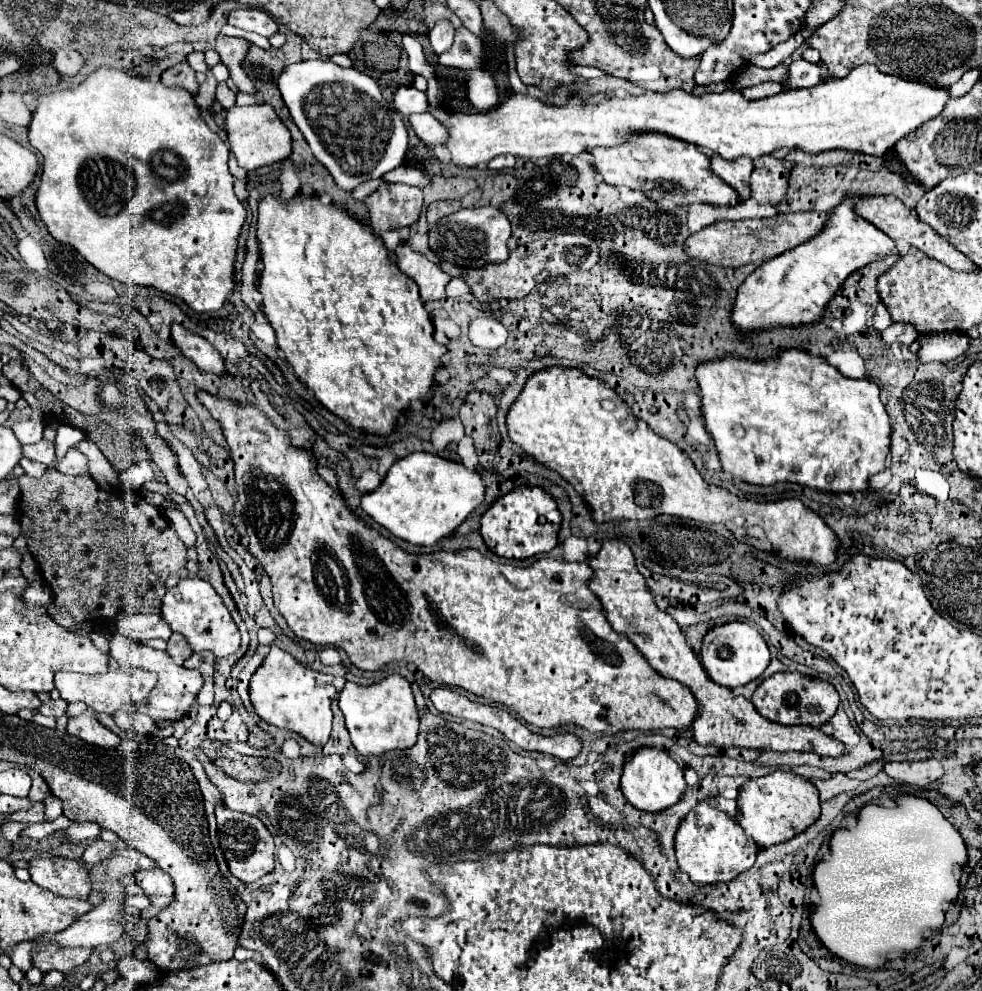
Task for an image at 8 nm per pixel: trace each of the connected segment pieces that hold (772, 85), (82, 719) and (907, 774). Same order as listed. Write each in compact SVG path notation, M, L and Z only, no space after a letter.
M762 82L762 84L756 84L756 86L750 86L750 88L744 88L742 94L750 100L758 100L758 98L766 98L766 96L774 96L782 90L782 84L780 82Z
M90 708L86 712L82 712L80 716L70 718L66 732L72 736L78 736L90 744L102 746L102 748L116 748L120 742L120 738L112 730L108 730L106 726L102 726L98 722L98 718L94 716L94 710L90 710Z
M936 758L914 760L914 762L888 762L884 764L884 772L892 778L916 786L926 786L928 782L934 782L944 774L942 764Z

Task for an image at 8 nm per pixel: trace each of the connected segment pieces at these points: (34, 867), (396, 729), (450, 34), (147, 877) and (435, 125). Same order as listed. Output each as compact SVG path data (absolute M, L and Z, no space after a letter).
M36 856L28 862L32 882L36 882L38 886L44 886L60 896L88 898L90 872L80 860L64 856L52 856L52 858Z
M392 674L372 686L358 686L352 682L346 682L338 706L346 718L346 728L350 732L354 748L362 756L378 756L388 750L404 750L416 744L418 734L418 712L414 704L414 696L410 690L410 684L404 676Z
M440 20L436 26L430 30L430 44L436 54L442 54L444 50L450 48L454 42L454 26L450 20Z
M160 868L138 870L134 876L136 876L136 882L142 886L146 896L172 896L174 894L172 878Z
M430 112L410 116L410 124L412 124L414 132L418 134L418 138L422 138L426 144L436 146L436 148L446 146L448 128L438 118L434 118Z

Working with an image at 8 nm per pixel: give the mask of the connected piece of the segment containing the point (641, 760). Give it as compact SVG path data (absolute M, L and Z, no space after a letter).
M638 748L624 758L622 768L622 794L638 810L660 812L674 806L686 790L686 780L680 764L676 764L666 750L658 748Z

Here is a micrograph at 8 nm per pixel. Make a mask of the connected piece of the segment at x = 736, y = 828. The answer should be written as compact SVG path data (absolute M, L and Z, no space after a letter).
M708 796L678 826L674 836L674 850L678 858L678 866L682 872L694 880L694 884L716 884L730 882L740 872L748 870L758 854L758 844L746 838L742 826L738 824L736 800L726 800L722 796Z

